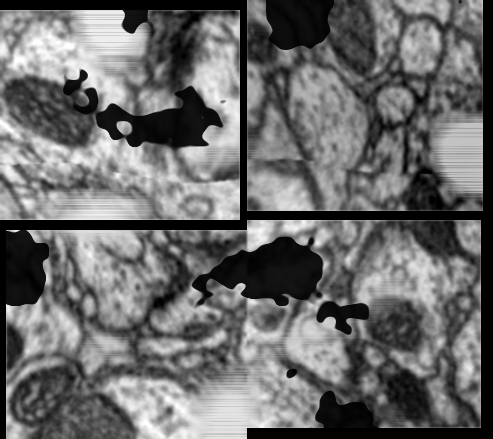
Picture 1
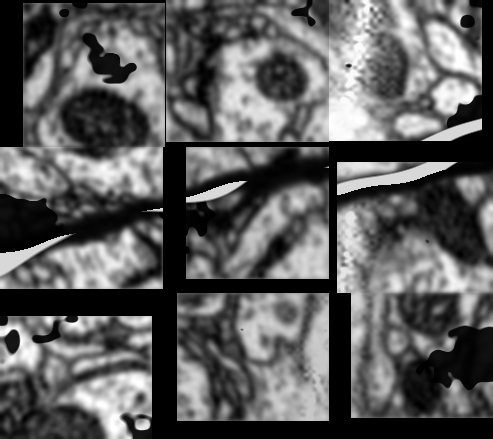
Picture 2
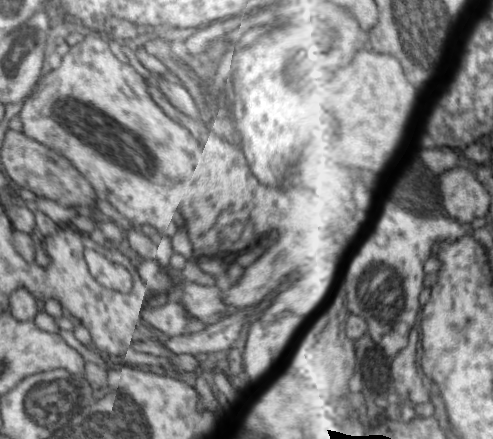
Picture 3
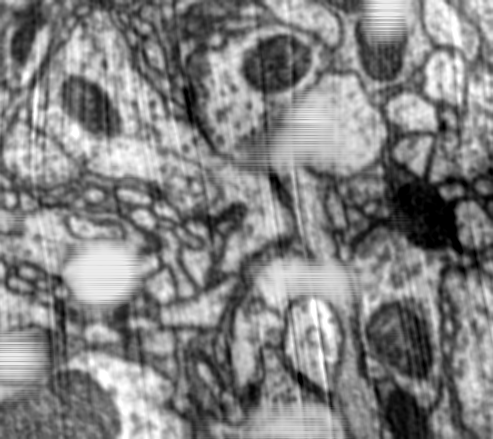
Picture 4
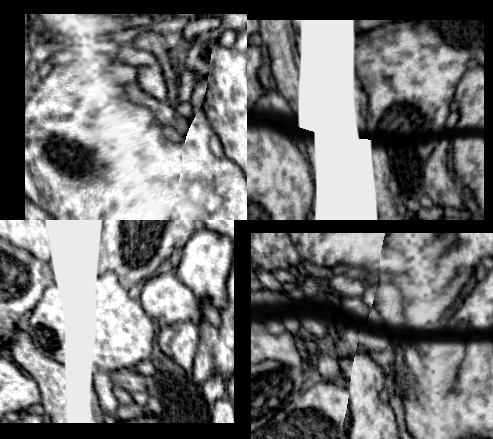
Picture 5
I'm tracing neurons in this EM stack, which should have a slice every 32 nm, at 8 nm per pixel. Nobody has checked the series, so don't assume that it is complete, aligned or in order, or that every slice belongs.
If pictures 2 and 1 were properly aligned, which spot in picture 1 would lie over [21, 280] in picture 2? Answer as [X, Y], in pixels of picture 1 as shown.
[57, 300]

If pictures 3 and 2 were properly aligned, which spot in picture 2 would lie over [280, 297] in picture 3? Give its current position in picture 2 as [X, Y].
[271, 272]

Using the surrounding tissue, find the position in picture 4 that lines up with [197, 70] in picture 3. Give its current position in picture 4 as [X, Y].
[177, 33]

